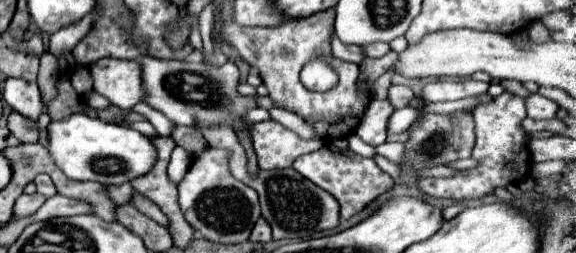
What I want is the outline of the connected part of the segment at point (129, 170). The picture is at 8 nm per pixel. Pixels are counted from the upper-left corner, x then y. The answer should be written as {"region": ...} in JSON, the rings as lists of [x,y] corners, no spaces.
{"region":[[[74,113],[60,121],[50,121],[46,133],[46,149],[50,157],[70,179],[120,185],[148,173],[156,161],[156,149],[148,137],[130,129],[128,125],[90,119],[84,113]]]}

